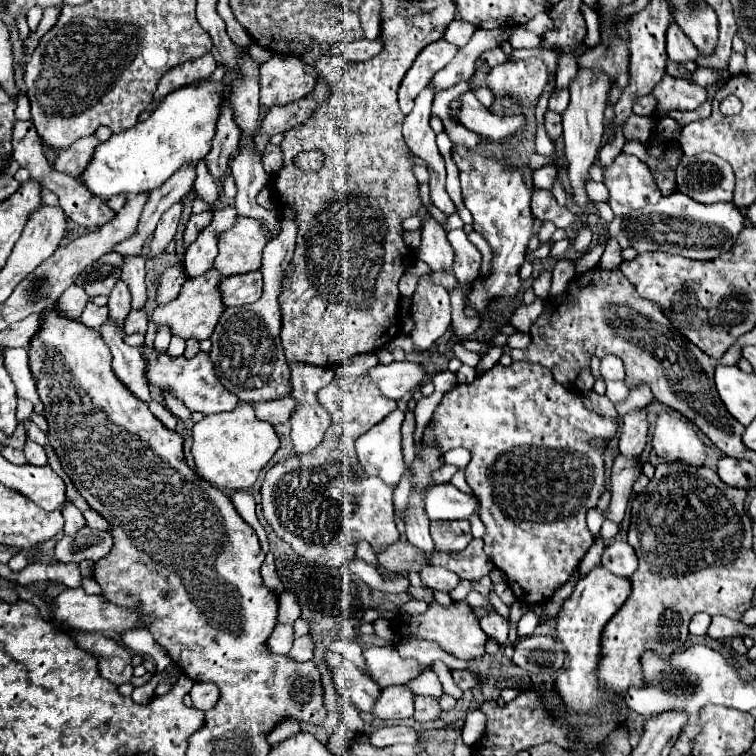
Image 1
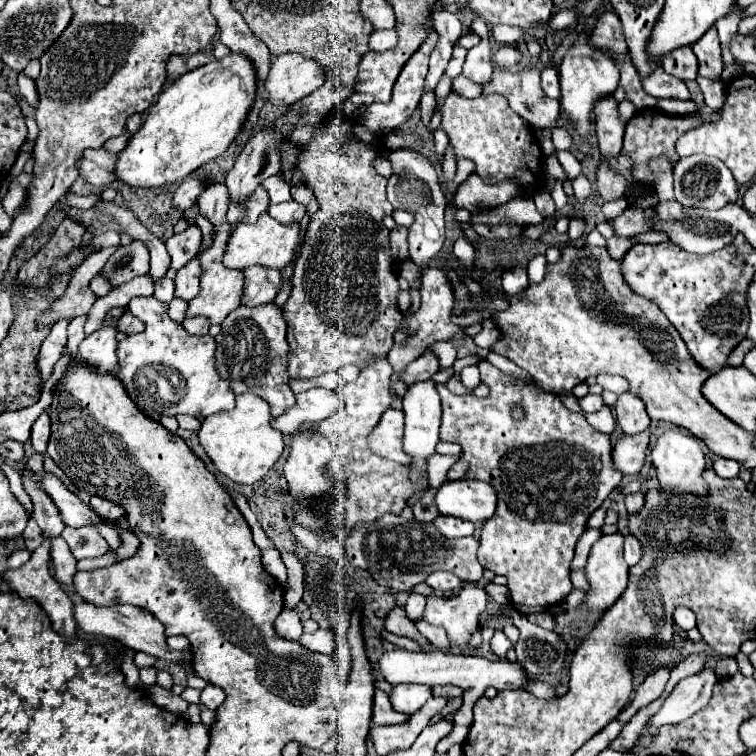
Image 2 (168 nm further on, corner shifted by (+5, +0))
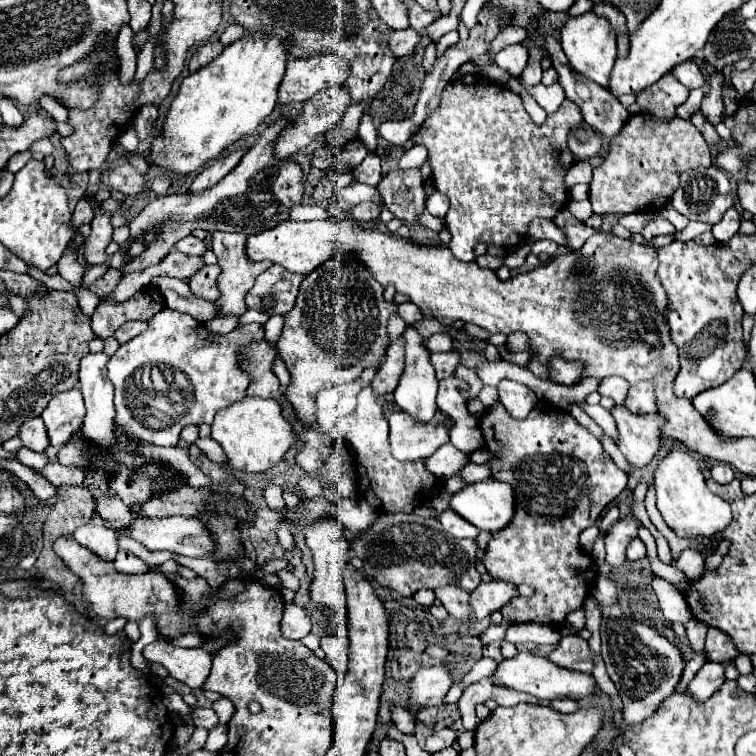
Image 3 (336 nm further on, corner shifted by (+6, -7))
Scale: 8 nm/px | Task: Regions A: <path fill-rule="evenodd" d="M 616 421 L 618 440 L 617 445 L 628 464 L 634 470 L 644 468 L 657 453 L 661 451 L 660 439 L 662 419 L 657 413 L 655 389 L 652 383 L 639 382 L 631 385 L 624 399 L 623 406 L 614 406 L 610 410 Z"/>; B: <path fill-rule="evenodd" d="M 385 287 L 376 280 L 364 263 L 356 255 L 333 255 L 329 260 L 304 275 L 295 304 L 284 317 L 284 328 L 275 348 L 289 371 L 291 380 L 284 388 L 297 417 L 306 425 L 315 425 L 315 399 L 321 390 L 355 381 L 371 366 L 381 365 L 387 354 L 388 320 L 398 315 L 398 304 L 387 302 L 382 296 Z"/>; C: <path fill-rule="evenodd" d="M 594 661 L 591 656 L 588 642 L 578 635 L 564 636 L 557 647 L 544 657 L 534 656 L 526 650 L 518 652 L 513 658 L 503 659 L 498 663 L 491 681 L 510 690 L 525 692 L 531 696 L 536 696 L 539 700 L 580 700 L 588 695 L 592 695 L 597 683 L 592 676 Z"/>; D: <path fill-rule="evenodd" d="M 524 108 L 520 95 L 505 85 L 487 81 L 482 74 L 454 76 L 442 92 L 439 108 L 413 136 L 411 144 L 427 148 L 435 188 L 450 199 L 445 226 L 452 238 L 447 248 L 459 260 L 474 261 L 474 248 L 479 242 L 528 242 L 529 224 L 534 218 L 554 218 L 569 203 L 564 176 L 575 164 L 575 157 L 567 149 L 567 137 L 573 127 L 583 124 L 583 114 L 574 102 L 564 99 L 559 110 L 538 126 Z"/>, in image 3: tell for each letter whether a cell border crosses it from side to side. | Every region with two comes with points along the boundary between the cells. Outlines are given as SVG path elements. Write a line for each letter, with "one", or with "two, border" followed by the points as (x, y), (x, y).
A: two, border (622, 406), (638, 416), (656, 413)
B: one
C: two, border (546, 659), (564, 668), (590, 673)
D: one

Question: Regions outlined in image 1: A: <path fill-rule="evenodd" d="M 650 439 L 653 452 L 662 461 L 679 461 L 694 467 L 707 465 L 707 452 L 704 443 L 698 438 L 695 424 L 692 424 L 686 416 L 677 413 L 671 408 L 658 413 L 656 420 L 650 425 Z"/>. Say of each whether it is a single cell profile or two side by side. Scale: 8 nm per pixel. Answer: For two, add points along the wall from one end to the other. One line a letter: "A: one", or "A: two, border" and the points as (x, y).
A: one

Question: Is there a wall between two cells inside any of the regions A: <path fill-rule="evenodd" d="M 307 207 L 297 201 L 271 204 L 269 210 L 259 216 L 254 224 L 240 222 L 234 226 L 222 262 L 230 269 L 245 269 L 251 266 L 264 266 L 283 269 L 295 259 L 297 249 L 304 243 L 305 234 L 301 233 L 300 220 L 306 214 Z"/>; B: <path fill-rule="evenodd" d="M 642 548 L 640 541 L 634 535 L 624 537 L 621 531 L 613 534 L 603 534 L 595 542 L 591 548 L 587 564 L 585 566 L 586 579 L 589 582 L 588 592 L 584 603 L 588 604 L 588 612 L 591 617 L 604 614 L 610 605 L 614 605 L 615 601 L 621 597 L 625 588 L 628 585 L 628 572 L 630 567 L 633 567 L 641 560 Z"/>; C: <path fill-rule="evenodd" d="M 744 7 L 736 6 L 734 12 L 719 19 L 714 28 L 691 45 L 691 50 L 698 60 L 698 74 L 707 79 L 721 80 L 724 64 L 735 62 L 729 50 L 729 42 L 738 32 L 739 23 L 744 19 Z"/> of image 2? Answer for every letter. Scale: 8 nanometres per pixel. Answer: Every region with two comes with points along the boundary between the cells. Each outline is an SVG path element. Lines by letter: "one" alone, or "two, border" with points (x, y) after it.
A: two, border (266, 212), (284, 223), (292, 220), (299, 221)
B: two, border (624, 537), (622, 553), (624, 561), (629, 568)
C: two, border (715, 26), (720, 45), (724, 63)

